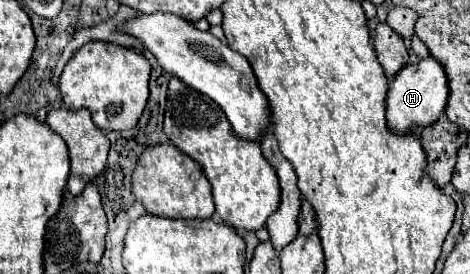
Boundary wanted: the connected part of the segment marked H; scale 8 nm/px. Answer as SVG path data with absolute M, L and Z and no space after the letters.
M429 56L425 60L409 64L401 68L393 76L393 80L389 80L389 90L387 90L387 100L385 100L387 128L389 132L397 136L417 134L419 130L435 124L445 104L447 104L447 76L443 76L439 62Z

